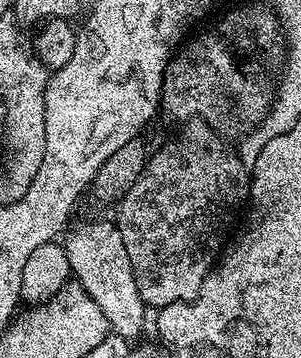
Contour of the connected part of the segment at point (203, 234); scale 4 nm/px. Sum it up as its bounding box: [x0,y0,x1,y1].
[113,118,249,309]

